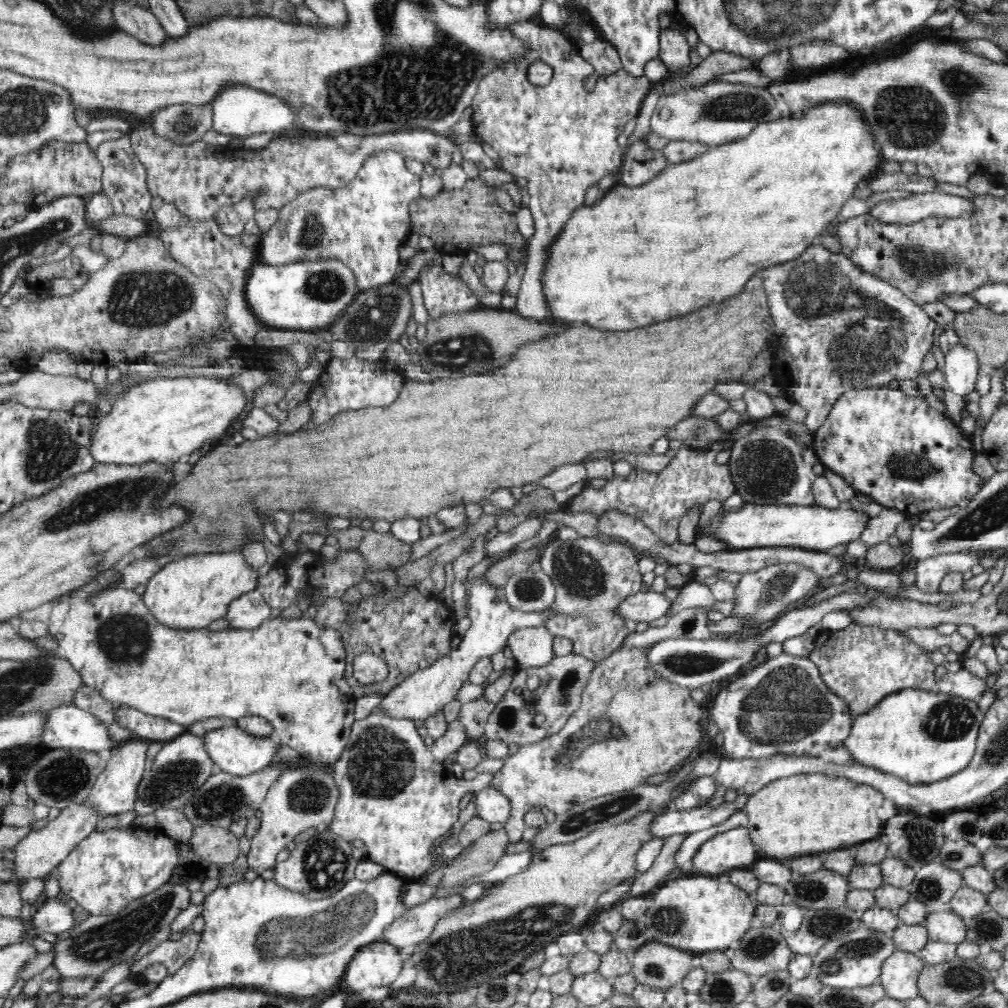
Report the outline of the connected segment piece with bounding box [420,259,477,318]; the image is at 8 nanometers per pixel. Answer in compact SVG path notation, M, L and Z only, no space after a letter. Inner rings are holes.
M440 259L434 268L428 268L420 278L420 289L424 296L424 305L432 318L454 312L476 310L476 300L472 292L460 281L455 282L442 268ZM468 292L468 293L467 293Z

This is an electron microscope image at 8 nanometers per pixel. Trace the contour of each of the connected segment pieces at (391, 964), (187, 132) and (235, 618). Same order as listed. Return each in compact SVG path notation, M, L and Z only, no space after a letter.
M384 941L364 945L345 968L344 986L357 994L367 988L394 988L403 967L402 955L401 950Z
M179 104L168 105L156 110L150 116L152 119L152 131L164 139L172 140L172 143L182 145L191 145L196 140L202 140L202 137L208 130L213 128L213 106L212 105L192 105Z
M254 589L233 600L225 617L230 628L255 629L268 618L269 614L270 607L264 603L262 593Z

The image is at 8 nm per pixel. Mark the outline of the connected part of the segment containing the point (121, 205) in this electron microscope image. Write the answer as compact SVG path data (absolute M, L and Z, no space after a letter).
M130 139L104 141L97 146L96 153L103 172L101 175L102 192L110 198L114 213L128 215L135 219L144 219L148 210L156 206L156 203L147 188L144 165L135 155Z

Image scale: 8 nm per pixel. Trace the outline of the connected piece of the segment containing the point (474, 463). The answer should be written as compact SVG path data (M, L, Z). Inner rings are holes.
M752 276L748 280L744 292L740 296L728 298L720 304L712 304L708 308L690 312L686 316L668 320L668 322L654 323L648 328L636 328L630 332L601 332L588 325L574 324L568 326L568 330L558 335L547 337L536 343L527 343L516 353L513 353L508 362L498 368L482 374L466 374L459 379L435 379L430 383L409 380L404 382L400 394L394 404L388 408L366 408L364 410L346 410L334 416L332 420L317 426L309 431L296 430L288 434L275 434L268 437L259 437L258 442L245 441L246 444L216 444L208 456L204 456L198 464L188 464L188 472L180 472L180 476L174 476L174 484L162 494L158 500L158 506L166 504L180 504L188 510L192 510L192 520L172 530L160 538L154 538L150 544L142 544L142 548L134 550L134 558L157 558L158 560L177 561L186 556L197 556L198 553L220 553L236 552L240 555L248 542L259 542L268 544L268 528L280 528L280 520L288 520L288 524L296 524L296 520L308 520L308 524L320 524L320 518L330 520L374 520L384 519L388 522L402 519L404 517L426 518L434 515L441 508L450 507L452 504L463 502L479 502L482 498L488 498L496 489L509 488L513 486L524 486L542 478L544 474L552 472L554 468L567 464L578 464L586 462L594 456L605 455L608 452L624 452L637 455L638 453L650 454L653 452L653 444L666 436L670 428L678 425L680 420L692 416L692 406L708 392L714 390L716 384L722 382L738 382L746 374L750 362L756 359L762 352L771 351L774 341L775 329L773 328L772 313L768 305L768 298L765 284L758 282L758 276ZM314 512L316 520L310 520Z

